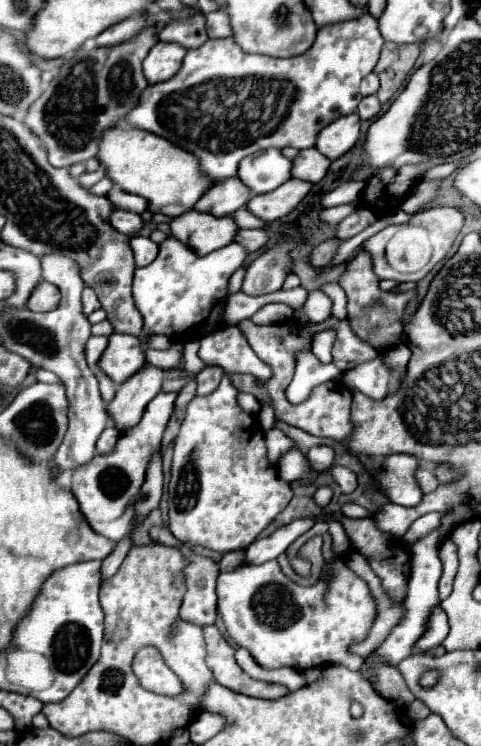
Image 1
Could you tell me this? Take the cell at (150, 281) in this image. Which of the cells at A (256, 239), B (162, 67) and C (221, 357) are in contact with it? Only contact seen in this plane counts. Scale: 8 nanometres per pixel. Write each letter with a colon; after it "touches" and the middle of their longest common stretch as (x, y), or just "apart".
A: touches (242, 246)
B: apart
C: touches (206, 334)

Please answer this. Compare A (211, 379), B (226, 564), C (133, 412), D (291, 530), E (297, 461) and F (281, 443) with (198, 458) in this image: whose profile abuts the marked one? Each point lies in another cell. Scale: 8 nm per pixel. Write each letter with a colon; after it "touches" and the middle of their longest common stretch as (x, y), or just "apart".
A: touches (211, 391)
B: touches (233, 550)
C: apart
D: touches (251, 543)
E: touches (281, 477)
F: touches (267, 450)

